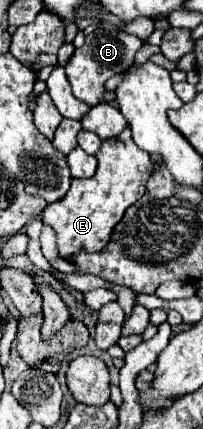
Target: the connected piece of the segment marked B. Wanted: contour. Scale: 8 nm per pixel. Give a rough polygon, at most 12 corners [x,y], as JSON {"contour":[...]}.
{"contour":[[96,29],[64,65],[90,107],[134,63],[142,39]]}

